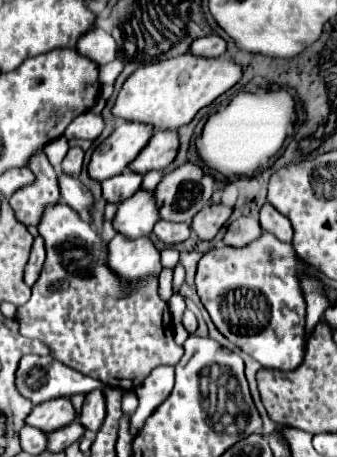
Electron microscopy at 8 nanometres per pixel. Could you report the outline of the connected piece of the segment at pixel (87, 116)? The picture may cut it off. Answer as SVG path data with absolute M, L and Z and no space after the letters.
M85 112L83 116L77 116L69 128L65 130L65 138L67 140L97 140L101 136L105 128L105 122L103 122L103 116L101 114L93 114L93 112Z

